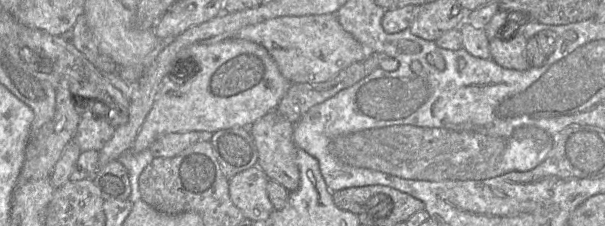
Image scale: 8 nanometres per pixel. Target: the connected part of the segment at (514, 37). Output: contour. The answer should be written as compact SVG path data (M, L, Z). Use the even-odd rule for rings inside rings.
M504 29L502 36L489 41L491 59L503 68L527 70L531 67L525 53L527 41L521 30Z

